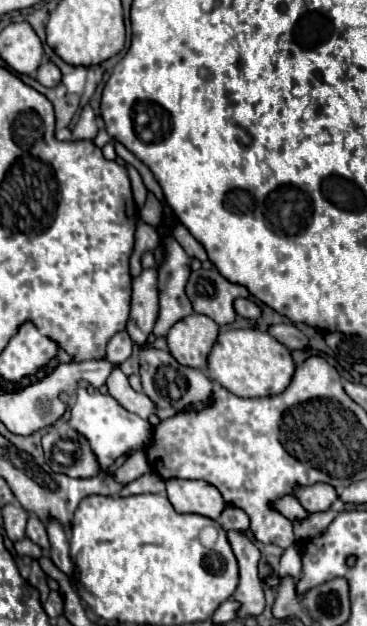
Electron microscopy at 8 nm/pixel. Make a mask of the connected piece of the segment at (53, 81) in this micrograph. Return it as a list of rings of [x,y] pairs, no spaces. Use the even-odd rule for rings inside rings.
[[[44,62],[40,64],[38,68],[38,74],[36,74],[36,80],[42,84],[42,86],[56,86],[60,82],[62,74],[60,70],[52,64],[52,62]]]

